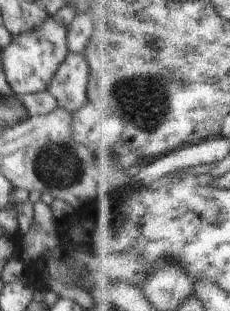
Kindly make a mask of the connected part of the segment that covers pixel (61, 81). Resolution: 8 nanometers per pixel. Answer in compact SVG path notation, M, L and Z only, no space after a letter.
M67 53L47 88L59 108L65 108L69 114L75 114L76 110L88 103L89 73L89 65L82 54Z

